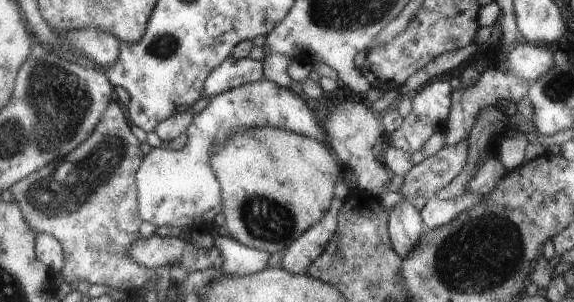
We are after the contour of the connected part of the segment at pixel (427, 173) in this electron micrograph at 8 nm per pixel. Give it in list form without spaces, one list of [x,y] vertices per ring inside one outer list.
[[[465,140],[453,144],[444,144],[434,155],[414,164],[407,174],[403,175],[403,183],[399,192],[407,202],[416,197],[425,200],[434,197],[462,169],[467,158]]]

